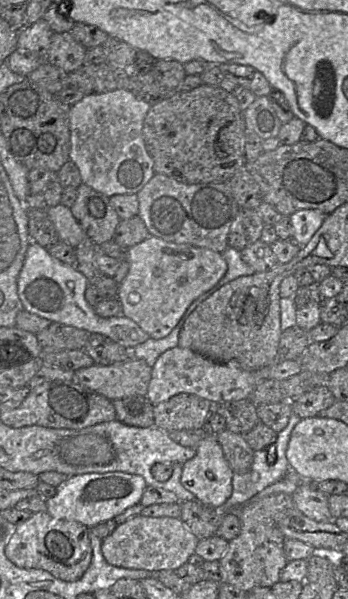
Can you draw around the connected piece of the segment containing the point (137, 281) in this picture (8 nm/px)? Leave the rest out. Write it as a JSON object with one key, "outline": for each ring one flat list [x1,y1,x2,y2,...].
{"outline":[[149,236,144,241,136,244,128,249,127,251,127,263,128,263,128,272,125,278,119,283,116,299,121,305,121,315,133,320,136,324,142,328,151,339,161,339,166,337,173,328,177,325,181,317,184,315,188,307,202,294,209,291,213,288,220,279,225,275,227,270,227,263,223,258,222,253,218,253,206,248,191,246,187,244,176,244,172,242,164,241,160,238]]}

